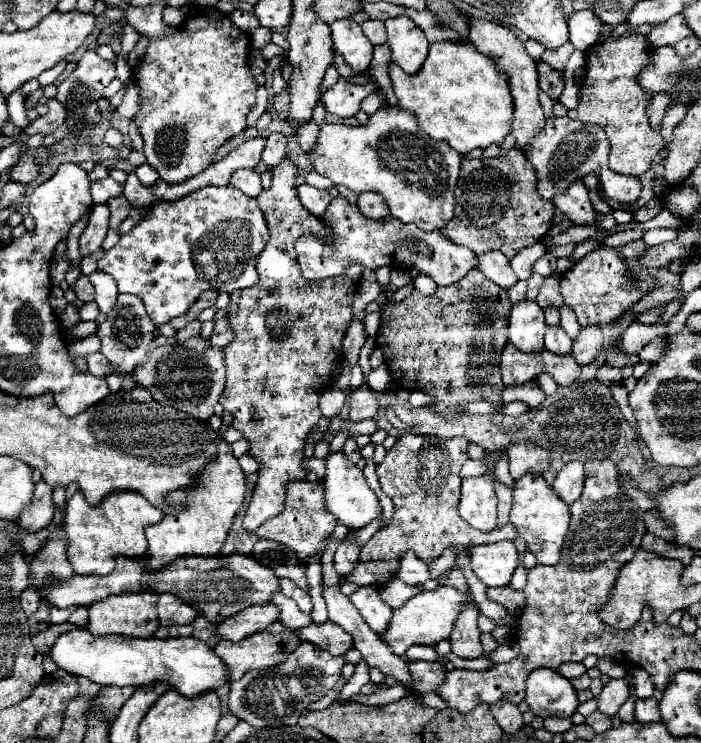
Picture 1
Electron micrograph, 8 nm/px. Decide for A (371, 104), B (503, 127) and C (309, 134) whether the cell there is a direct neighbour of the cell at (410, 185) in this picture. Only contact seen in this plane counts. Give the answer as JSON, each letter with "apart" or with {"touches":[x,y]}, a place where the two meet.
{"A":{"touches":[377,110]},"B":{"touches":[426,133]},"C":{"touches":[315,141]}}

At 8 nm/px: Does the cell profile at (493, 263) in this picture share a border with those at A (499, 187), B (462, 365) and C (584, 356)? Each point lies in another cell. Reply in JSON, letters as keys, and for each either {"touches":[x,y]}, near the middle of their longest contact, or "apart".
{"A":{"touches":[494,250]},"B":{"touches":[490,279]},"C":"apart"}

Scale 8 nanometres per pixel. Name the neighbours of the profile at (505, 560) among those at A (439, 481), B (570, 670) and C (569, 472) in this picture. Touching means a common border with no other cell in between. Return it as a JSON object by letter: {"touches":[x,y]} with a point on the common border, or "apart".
{"A":{"touches":[492,542]},"B":"apart","C":"apart"}

